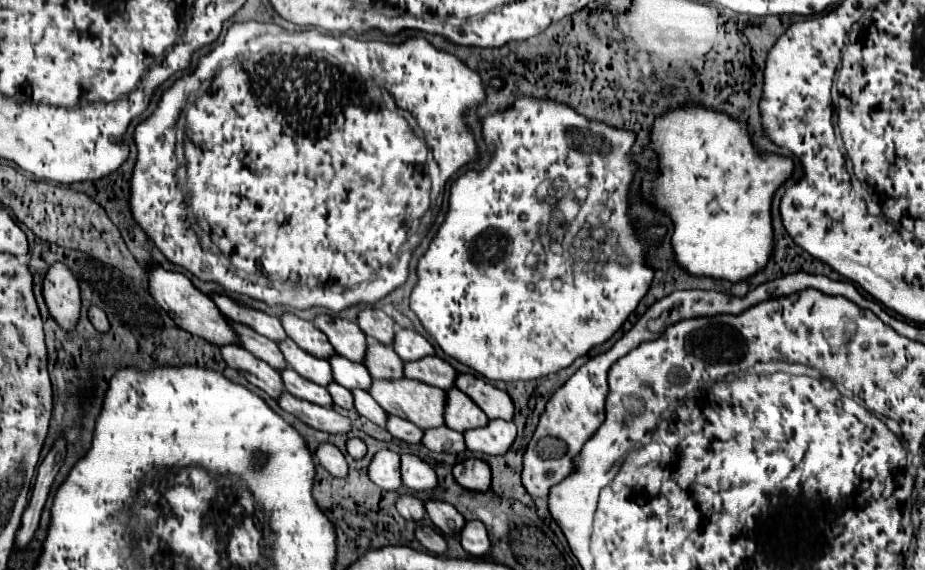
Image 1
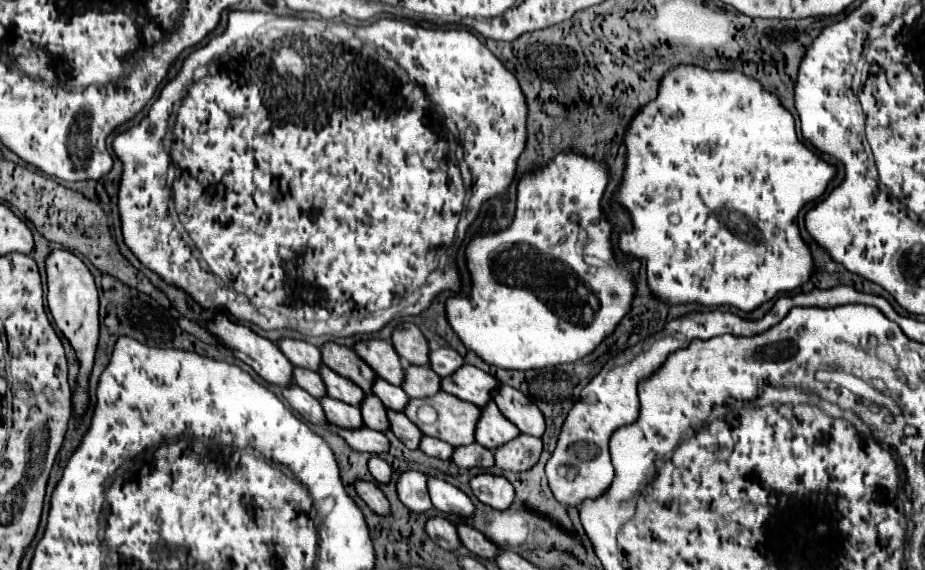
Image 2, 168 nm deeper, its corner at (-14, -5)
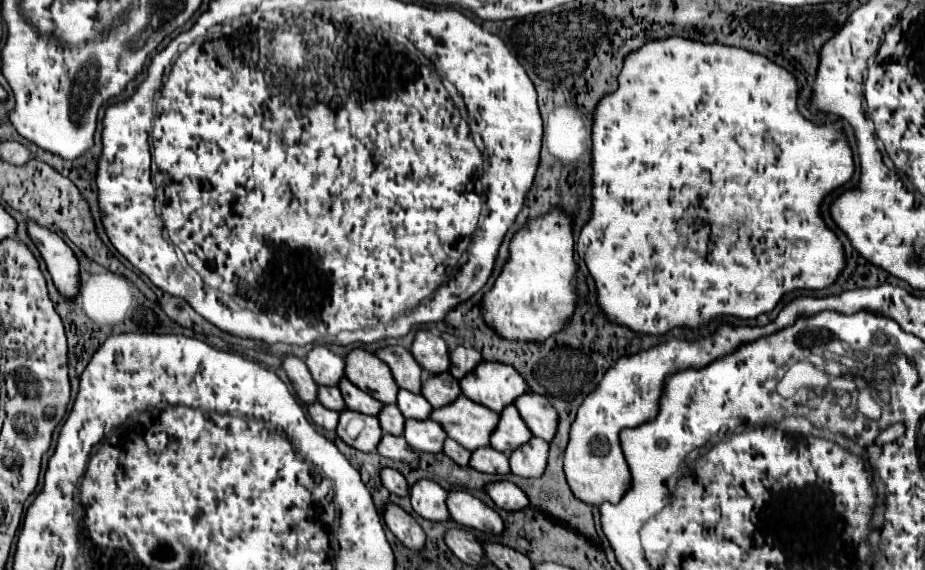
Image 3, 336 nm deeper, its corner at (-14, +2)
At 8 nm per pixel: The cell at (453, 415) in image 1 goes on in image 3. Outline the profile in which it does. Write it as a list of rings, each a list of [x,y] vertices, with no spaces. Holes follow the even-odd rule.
[[[508,405],[508,409],[504,409],[504,413],[500,413],[500,421],[496,425],[496,433],[492,433],[490,447],[508,455],[518,445],[528,441],[530,437],[532,437],[532,433],[524,425],[518,409],[514,405]]]

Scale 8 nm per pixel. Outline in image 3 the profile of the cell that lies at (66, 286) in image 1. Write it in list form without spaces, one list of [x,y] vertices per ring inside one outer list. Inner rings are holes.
[[[28,221],[28,233],[40,251],[58,293],[66,301],[74,301],[82,285],[80,283],[80,263],[74,251],[66,245],[66,241],[58,233],[38,227],[34,221]]]

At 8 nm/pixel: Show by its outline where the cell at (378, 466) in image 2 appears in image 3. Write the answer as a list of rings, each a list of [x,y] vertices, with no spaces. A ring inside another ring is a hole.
[[[382,467],[380,469],[380,479],[382,479],[382,485],[390,491],[390,493],[396,493],[396,495],[408,495],[408,485],[406,485],[406,479],[400,471],[392,469],[392,467]]]

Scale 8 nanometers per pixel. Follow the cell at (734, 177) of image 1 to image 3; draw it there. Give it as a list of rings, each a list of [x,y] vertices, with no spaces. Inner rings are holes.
[[[670,37],[664,41],[650,41],[642,49],[630,53],[630,57],[624,61],[624,69],[618,81],[620,87],[614,93],[606,95],[594,113],[594,213],[592,219],[582,227],[576,243],[580,257],[584,257],[588,271],[596,279],[598,305],[608,315],[608,319],[628,325],[630,329],[640,333],[660,335],[674,327],[704,327],[710,319],[720,315],[754,319],[760,313],[772,311],[776,303],[794,289],[824,289],[826,285],[836,281],[836,277],[844,269],[844,251],[838,237],[832,231],[826,231],[826,225],[820,219],[820,203],[830,191],[850,181],[850,177],[854,175],[854,159],[850,145],[842,135],[840,123],[812,125],[798,113],[798,85],[786,69],[778,67],[762,55],[744,49],[700,43],[684,37]]]

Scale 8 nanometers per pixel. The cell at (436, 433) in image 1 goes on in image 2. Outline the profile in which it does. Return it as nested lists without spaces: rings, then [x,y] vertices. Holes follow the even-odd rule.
[[[478,442],[470,444],[468,448],[454,448],[452,458],[460,468],[490,468],[494,466],[494,454],[482,448]]]

